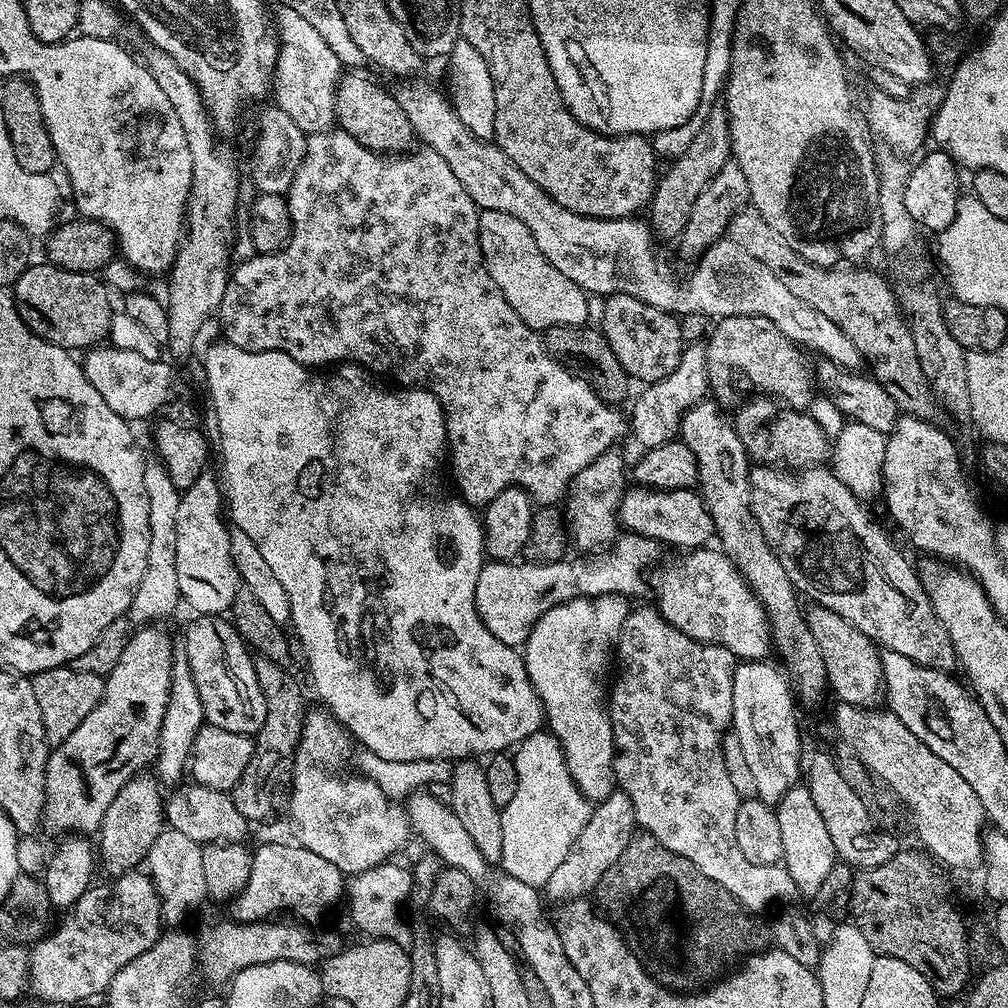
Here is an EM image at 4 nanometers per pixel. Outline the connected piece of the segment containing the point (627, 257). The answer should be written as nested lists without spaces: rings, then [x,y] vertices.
[[[408,84],[401,92],[398,92],[398,99],[402,110],[406,110],[406,118],[410,118],[410,126],[415,139],[423,147],[434,150],[434,154],[439,154],[446,161],[446,166],[454,170],[458,182],[466,186],[466,194],[470,194],[476,207],[481,210],[502,210],[502,214],[510,214],[518,218],[518,222],[522,222],[526,230],[534,234],[534,242],[538,242],[538,250],[542,250],[544,257],[555,268],[562,270],[562,274],[566,274],[570,282],[574,282],[593,297],[630,294],[650,306],[658,306],[658,310],[666,310],[680,318],[695,312],[701,312],[711,318],[726,316],[770,318],[770,322],[774,322],[774,326],[778,326],[778,330],[782,330],[782,334],[786,334],[786,338],[795,341],[798,346],[803,346],[805,349],[813,348],[814,351],[821,352],[819,354],[821,357],[845,370],[856,370],[861,367],[862,357],[854,346],[854,342],[850,342],[850,338],[846,338],[846,334],[842,334],[842,330],[838,330],[838,326],[834,326],[834,322],[830,322],[826,314],[818,314],[818,310],[806,306],[802,298],[794,298],[794,294],[786,290],[782,278],[778,278],[778,274],[774,274],[770,266],[762,266],[758,258],[746,254],[746,250],[742,250],[733,240],[725,238],[714,242],[695,261],[696,269],[685,280],[679,280],[672,273],[671,266],[662,257],[656,256],[656,244],[652,241],[654,232],[645,221],[644,225],[640,218],[598,220],[582,214],[574,214],[566,210],[566,206],[558,206],[558,202],[554,202],[554,198],[550,198],[550,194],[546,194],[546,190],[542,190],[538,182],[530,182],[530,178],[526,178],[526,174],[522,174],[522,170],[518,170],[518,166],[514,166],[514,162],[506,158],[504,151],[495,142],[480,140],[473,132],[466,130],[466,126],[462,124],[462,118],[458,118],[458,114],[452,108],[451,100],[441,89],[439,92],[428,84]]]

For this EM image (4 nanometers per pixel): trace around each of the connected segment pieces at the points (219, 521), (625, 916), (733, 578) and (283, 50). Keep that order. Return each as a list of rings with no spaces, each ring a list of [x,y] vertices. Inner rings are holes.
[[[205,470],[189,488],[183,489],[178,502],[178,538],[174,542],[174,550],[178,558],[178,590],[181,601],[189,604],[196,614],[224,614],[229,611],[237,592],[241,591],[240,575],[234,566],[234,558],[230,552],[229,525],[219,516],[220,508],[225,507],[226,500],[222,495],[222,484],[219,479],[211,476],[211,471]]]
[[[647,834],[633,835],[626,850],[618,854],[618,862],[614,862],[614,866],[602,874],[594,900],[599,911],[624,935],[628,948],[640,959],[644,969],[672,990],[695,989],[696,980],[711,981],[729,967],[727,964],[731,960],[739,961],[753,952],[765,951],[770,944],[767,923],[764,925],[760,918],[742,907],[725,888],[718,886],[718,882],[706,878],[706,874],[702,874],[694,862],[674,854],[674,850],[666,850],[662,842]],[[672,936],[680,943],[680,956],[684,959],[681,968],[678,961],[672,960]]]
[[[711,548],[693,549],[663,568],[658,610],[664,620],[688,637],[722,645],[741,661],[765,659],[774,645],[764,605],[752,593],[734,562],[730,562],[730,558],[718,548]]]
[[[283,6],[277,8],[276,16],[274,12],[274,31],[278,37],[278,47],[276,49],[276,70],[272,74],[272,83],[270,85],[271,95],[273,97],[276,95],[276,100],[274,100],[275,107],[282,109],[286,114],[290,114],[290,118],[294,118],[294,122],[306,134],[327,132],[336,124],[334,98],[336,97],[336,84],[339,82],[342,75],[342,65],[338,58],[338,54],[334,54],[334,50],[330,50],[330,46],[326,46],[326,41],[322,38],[322,34],[318,34],[318,30],[314,30],[314,26],[310,26],[310,22],[306,22],[306,18],[302,18],[302,14],[298,14],[298,10],[285,8]]]

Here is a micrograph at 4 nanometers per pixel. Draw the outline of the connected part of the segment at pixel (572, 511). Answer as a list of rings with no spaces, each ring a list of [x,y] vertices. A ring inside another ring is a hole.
[[[620,450],[604,452],[586,470],[582,470],[572,480],[566,508],[566,531],[571,543],[581,548],[584,554],[592,554],[611,545],[618,535],[620,499],[626,491],[626,464]],[[605,544],[605,545],[604,545]]]

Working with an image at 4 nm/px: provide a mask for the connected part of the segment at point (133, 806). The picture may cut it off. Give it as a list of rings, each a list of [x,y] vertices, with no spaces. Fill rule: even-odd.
[[[141,774],[130,778],[130,782],[118,790],[118,798],[110,802],[110,810],[106,810],[104,821],[98,829],[98,864],[105,872],[105,877],[121,876],[139,869],[147,861],[150,846],[154,846],[154,838],[158,838],[158,834],[166,827],[166,800],[163,795],[160,797],[160,791],[162,785],[155,775]]]

